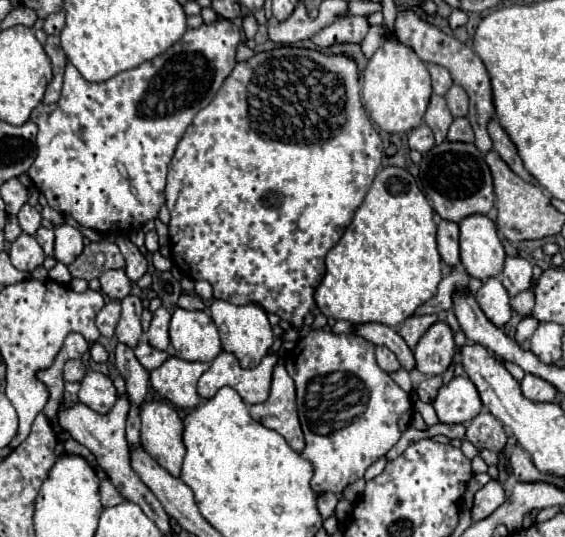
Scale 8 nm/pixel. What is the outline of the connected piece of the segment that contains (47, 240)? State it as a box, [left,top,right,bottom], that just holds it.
[35,228,55,256]

